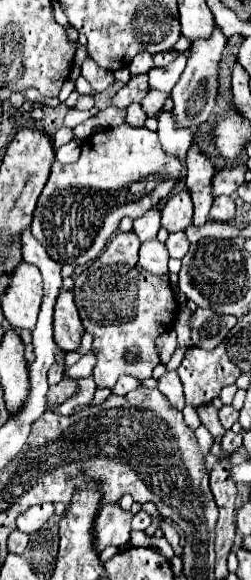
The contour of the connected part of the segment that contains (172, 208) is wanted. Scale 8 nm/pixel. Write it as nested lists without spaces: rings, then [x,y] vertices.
[[[184,189],[162,207],[162,227],[168,233],[176,233],[184,231],[190,223],[192,223],[192,199],[188,189]]]

